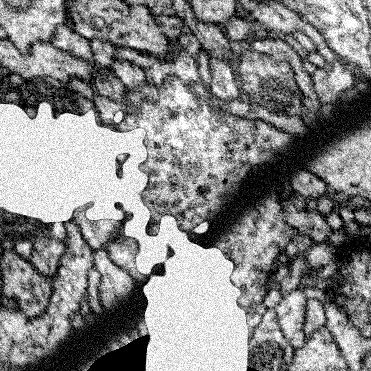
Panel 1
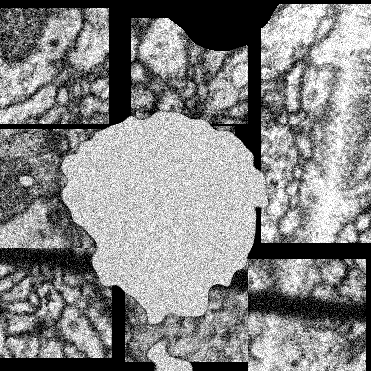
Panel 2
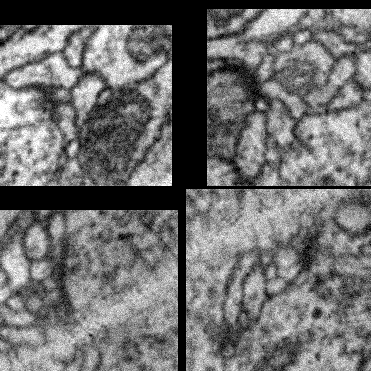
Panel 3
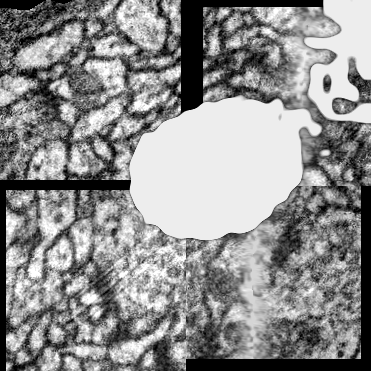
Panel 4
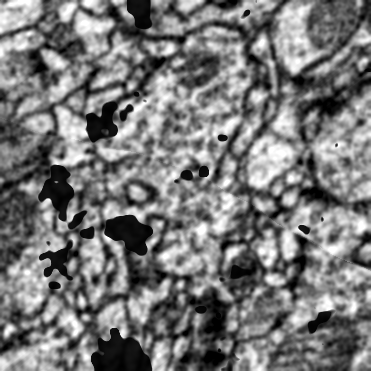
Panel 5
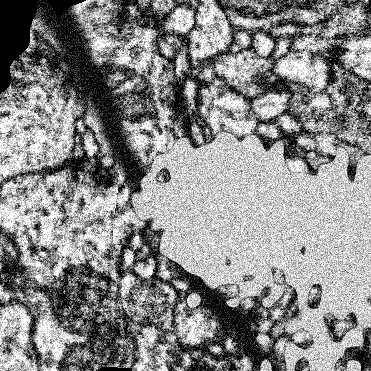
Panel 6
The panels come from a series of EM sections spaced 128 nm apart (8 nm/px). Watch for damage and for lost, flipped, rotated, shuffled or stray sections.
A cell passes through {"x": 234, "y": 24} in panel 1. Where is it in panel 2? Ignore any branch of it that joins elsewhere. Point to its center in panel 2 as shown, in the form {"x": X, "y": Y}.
{"x": 137, "y": 73}

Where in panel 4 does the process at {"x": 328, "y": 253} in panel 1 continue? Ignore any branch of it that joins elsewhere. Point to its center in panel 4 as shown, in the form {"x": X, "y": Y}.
{"x": 73, "y": 366}

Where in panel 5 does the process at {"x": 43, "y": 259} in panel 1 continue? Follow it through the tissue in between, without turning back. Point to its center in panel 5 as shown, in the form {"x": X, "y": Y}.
{"x": 291, "y": 197}

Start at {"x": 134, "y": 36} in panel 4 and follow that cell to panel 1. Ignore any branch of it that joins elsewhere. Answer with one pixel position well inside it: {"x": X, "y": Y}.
{"x": 209, "y": 0}

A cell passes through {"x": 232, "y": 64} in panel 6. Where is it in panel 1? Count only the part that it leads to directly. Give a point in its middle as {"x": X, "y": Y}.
{"x": 270, "y": 85}

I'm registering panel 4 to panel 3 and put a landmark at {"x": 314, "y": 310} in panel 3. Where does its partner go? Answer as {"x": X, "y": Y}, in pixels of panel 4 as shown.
{"x": 305, "y": 305}

